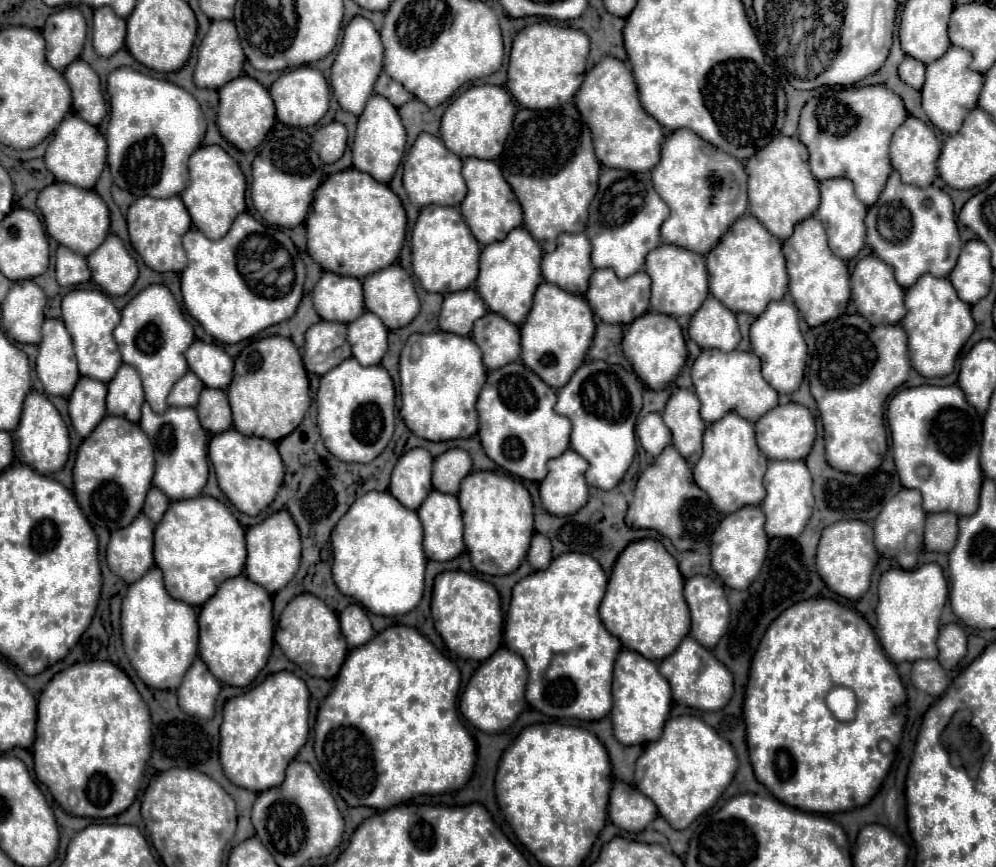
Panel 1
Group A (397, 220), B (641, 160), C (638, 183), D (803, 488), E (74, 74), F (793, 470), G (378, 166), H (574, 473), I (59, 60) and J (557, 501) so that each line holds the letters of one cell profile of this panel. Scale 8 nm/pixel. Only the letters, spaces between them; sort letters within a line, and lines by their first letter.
A
B
C
D F
E
G
H J
I

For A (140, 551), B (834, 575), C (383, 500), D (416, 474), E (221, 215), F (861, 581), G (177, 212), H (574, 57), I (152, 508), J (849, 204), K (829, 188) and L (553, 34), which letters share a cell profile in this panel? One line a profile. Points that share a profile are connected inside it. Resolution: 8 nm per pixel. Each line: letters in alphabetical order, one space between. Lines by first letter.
A
B F
C
D
E
G
H L
I
J K

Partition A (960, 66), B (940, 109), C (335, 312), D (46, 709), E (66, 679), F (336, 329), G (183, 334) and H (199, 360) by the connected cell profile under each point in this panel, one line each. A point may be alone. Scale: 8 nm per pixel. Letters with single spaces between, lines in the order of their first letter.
A B
C
D E
F
G
H

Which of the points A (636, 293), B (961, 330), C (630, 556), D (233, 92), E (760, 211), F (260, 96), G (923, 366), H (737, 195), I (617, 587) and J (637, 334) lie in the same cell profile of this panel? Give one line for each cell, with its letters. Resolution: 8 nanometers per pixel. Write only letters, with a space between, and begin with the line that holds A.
A
B G
C I
D F
E
H
J

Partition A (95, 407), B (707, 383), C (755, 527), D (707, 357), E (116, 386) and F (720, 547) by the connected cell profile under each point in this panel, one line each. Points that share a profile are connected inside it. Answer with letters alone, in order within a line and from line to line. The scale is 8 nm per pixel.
A
B D
C F
E

